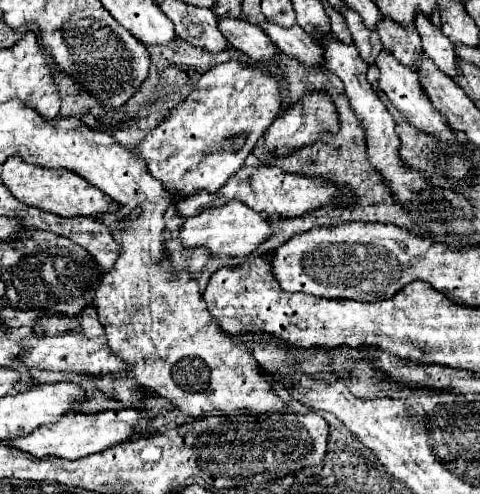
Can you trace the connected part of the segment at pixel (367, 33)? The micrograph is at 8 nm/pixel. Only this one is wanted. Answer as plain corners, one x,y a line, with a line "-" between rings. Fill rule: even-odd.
345,6
345,10
341,10
341,14
345,16
345,20
347,20
347,26
349,26
349,30
351,30
351,34
353,34
353,42
355,42
355,46
359,48
359,54
361,54
361,58
367,62
367,64
375,64
375,58
379,56
379,52
381,52
381,40
379,40
379,34
375,32
375,30
369,30
367,26
365,26
365,22
361,22
361,16
355,12
355,10
349,10
347,6

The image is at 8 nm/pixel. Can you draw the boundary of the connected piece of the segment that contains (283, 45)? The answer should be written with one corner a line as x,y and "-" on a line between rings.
265,20
265,24
261,24
261,30
271,38
271,42
281,52
295,56
301,64
321,66
321,62
323,62
321,46
317,46
317,42
313,42
309,38
309,34
305,34
305,30
301,30
301,26
293,24
291,28
283,28
283,26
277,26
275,22

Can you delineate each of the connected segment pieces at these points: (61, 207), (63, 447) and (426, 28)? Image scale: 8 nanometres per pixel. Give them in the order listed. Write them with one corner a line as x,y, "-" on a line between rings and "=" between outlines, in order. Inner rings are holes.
17,154
9,156
7,162
3,164
3,184
7,186
7,190
21,202
35,206
35,208
43,208
45,212
69,218
69,216
95,216
95,214
103,214
103,212
115,212
119,206
109,200
109,196
105,196
101,190
97,190
95,186
91,186
87,180
79,178
75,172
71,170
49,170
49,168
41,168
35,164
27,164
23,162
23,158
17,158
=
119,410
119,412
99,412
99,414
65,414
59,422
53,422
53,426
39,426
33,430
33,434
25,438
15,438
13,442
5,442
7,446
13,446
21,452
33,454
35,458
55,456
65,460
79,460
83,456
89,456
93,452
107,450
109,446
127,442
135,436
133,426
137,422
137,410
=
417,12
415,18
415,28
421,36
423,42
423,52
437,64
439,70
443,70
445,74
459,74
455,70
455,48
449,42
449,38
445,38
445,34
441,34
441,30
437,26
431,24
429,16

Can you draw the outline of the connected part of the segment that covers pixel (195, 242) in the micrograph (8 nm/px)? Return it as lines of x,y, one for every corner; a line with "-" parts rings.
227,202
217,208
203,210
201,214
187,218
183,228
181,228
181,242
185,248
195,248
195,246
207,246
211,254
217,256
249,256
257,246
267,242
271,238
271,226
269,218
261,212
251,210
243,202

